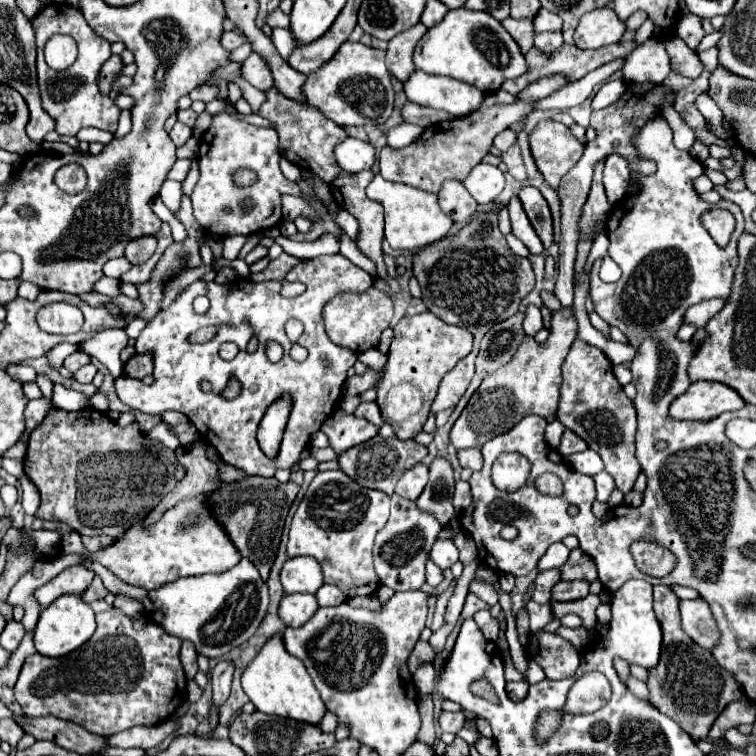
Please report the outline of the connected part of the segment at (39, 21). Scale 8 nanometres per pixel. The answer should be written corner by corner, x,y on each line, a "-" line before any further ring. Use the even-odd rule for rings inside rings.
66,3
46,5
32,19
32,27
36,31
36,43
38,43
38,87
40,87
40,95
42,95
42,107
56,121
54,131
62,136
76,136
78,131
84,127
96,127
96,129
114,133
118,129
120,109
114,105
114,101
110,97
102,95
96,85
100,67
112,55
110,43
106,39
102,39
100,35
96,35
88,27
86,19
82,17
82,13
78,9
74,9
-
58,33
70,35
78,45
78,57
76,57
74,65
68,67
66,71
52,71
52,67
48,67
44,61
44,45
52,35
58,35

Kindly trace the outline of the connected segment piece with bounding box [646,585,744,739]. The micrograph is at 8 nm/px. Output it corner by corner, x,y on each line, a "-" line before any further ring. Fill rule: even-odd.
664,585
654,587
654,611
662,625
664,641
660,663
648,671
650,677
646,685
650,689
652,705
674,719
690,737
706,737
720,711
724,711
728,703
744,697
744,691
740,691
740,683
736,683
736,679
732,679
732,675
716,663
712,653
704,651
698,643
692,643
692,639
684,635
680,627
678,597

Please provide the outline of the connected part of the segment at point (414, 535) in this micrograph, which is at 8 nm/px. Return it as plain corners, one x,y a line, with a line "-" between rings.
394,495
390,519
386,527
378,531
376,541
374,541
374,567
376,567
376,575
380,577
382,585
388,585
394,591
420,589
426,583
424,561
440,529
442,529
440,523
430,513
420,511
414,501

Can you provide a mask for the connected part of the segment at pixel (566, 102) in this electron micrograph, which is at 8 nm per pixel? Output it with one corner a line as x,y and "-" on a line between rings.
616,59
616,61
608,63
608,65
598,67
596,71
588,73
580,81
568,83
568,87
562,87
560,91
556,91
556,95
552,95
548,99
540,99
540,103
536,103
534,109
556,109
556,111
562,111
562,109
570,109
570,107
582,105
590,97
594,85
606,81
612,73
616,73
622,67
622,63
624,63
624,59

